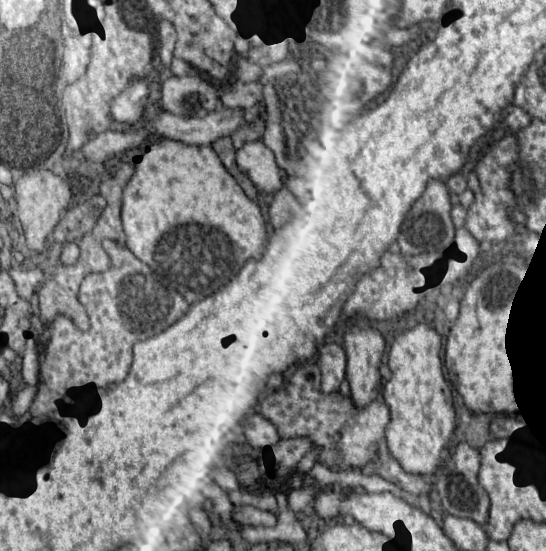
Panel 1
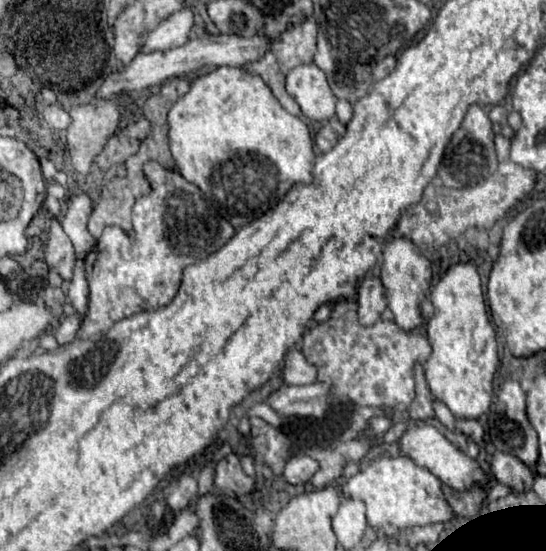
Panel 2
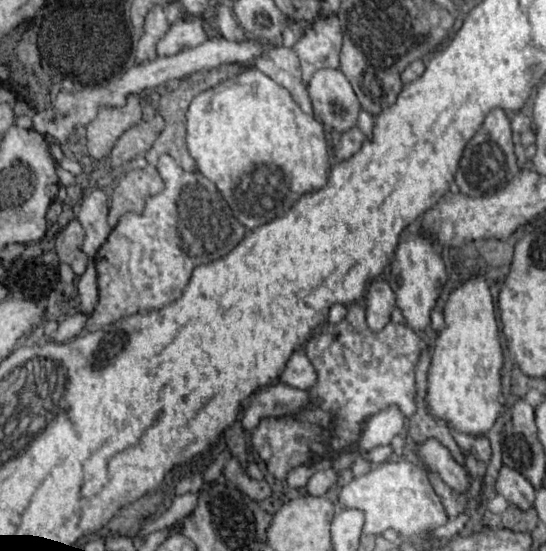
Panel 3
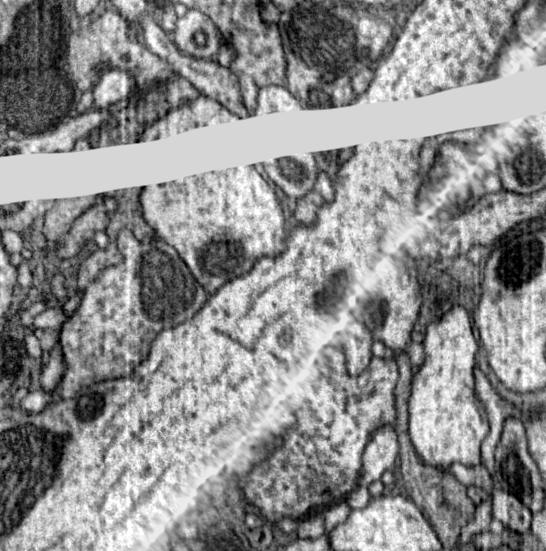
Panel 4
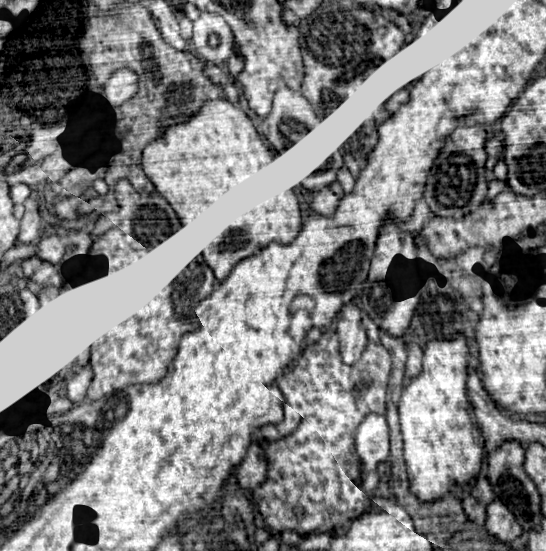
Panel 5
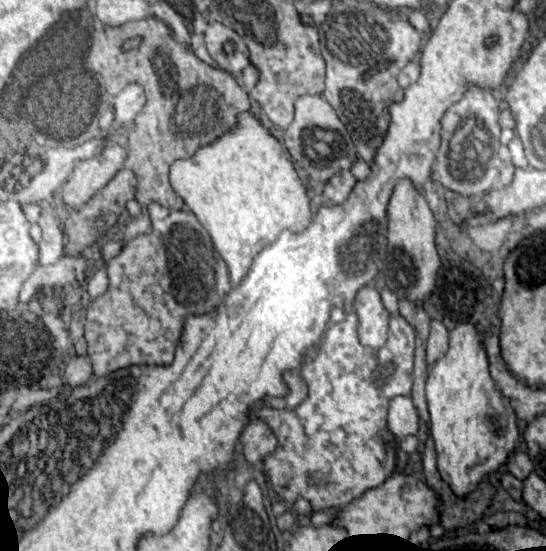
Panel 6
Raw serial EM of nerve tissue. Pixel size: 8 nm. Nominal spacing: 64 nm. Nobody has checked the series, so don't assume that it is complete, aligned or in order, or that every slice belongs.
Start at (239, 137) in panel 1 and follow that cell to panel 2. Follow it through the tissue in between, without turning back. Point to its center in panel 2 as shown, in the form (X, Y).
(295, 47)

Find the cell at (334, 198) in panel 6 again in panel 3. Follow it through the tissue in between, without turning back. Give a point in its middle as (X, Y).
(351, 140)

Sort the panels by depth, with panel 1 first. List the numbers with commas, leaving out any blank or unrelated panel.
1, 2, 3, 4, 5, 6

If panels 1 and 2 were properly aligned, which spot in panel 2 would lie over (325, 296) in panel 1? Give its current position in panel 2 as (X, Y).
(368, 231)

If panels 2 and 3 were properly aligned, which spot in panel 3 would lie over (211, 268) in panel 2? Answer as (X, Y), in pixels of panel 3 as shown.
(224, 265)

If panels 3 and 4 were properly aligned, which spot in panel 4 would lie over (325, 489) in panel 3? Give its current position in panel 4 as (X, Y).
(322, 529)

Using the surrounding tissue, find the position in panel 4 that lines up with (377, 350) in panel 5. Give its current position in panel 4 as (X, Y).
(381, 359)

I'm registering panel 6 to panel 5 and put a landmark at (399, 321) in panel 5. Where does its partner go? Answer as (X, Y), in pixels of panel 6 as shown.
(422, 301)

